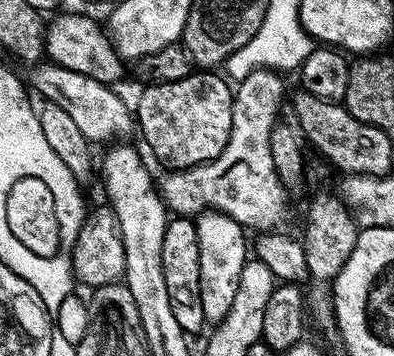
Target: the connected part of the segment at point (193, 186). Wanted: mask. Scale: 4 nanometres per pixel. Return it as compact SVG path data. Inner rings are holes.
M253 70L248 77L241 79L233 91L232 132L228 136L228 144L210 162L199 166L190 166L187 170L170 170L160 178L160 193L166 209L174 216L197 216L207 211L218 211L236 220L250 232L277 231L285 220L290 206L286 203L288 193L280 182L273 167L272 153L269 148L269 136L275 123L279 121L278 109L282 106L281 73L273 70Z

